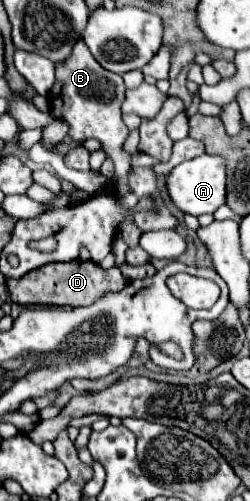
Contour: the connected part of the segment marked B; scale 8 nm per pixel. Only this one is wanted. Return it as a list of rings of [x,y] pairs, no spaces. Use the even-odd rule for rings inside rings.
[[[82,40],[76,42],[72,56],[62,66],[56,66],[56,84],[48,94],[50,112],[56,118],[66,120],[70,124],[70,132],[68,132],[70,138],[80,142],[88,138],[96,138],[102,142],[104,152],[112,158],[116,166],[112,182],[118,192],[126,190],[126,174],[130,172],[130,154],[124,150],[124,140],[130,130],[122,122],[122,112],[120,112],[124,94],[126,94],[126,86],[122,76],[102,68],[94,60],[90,50],[86,50],[86,44]]]

